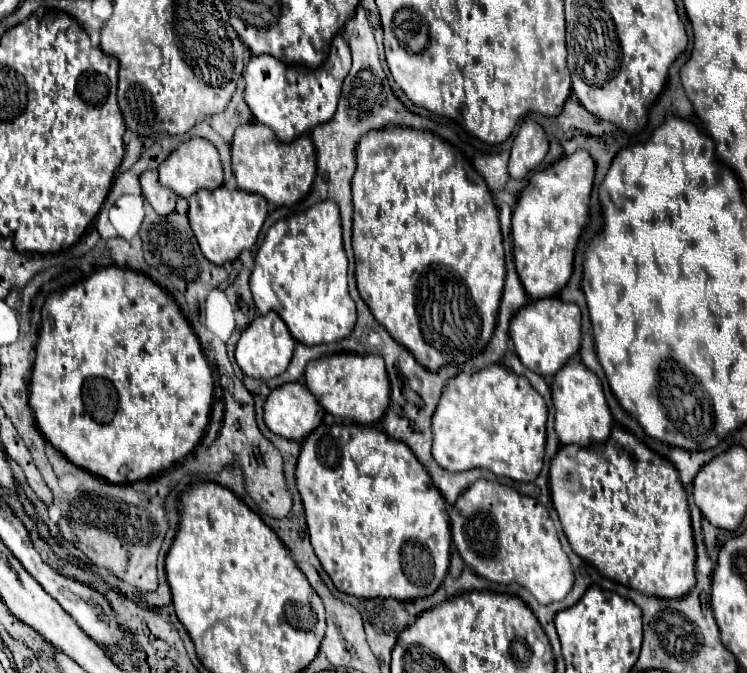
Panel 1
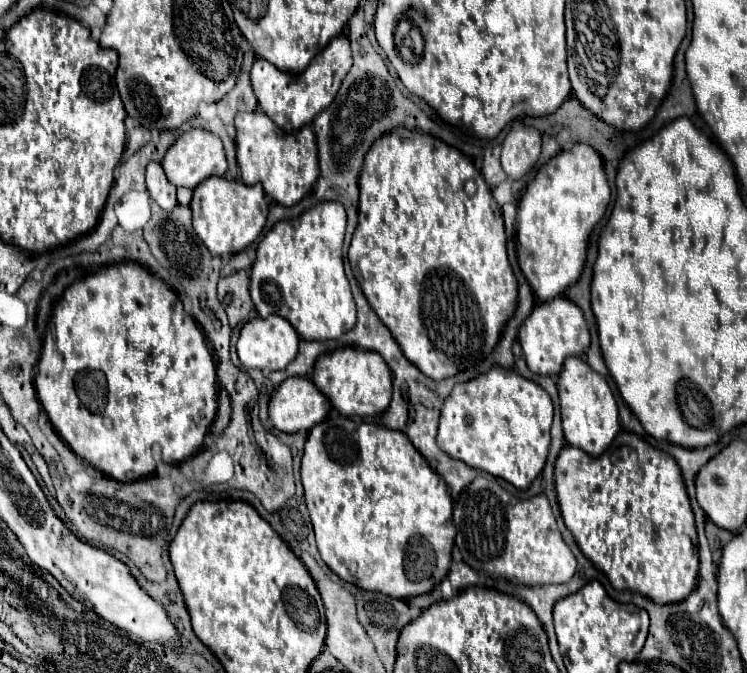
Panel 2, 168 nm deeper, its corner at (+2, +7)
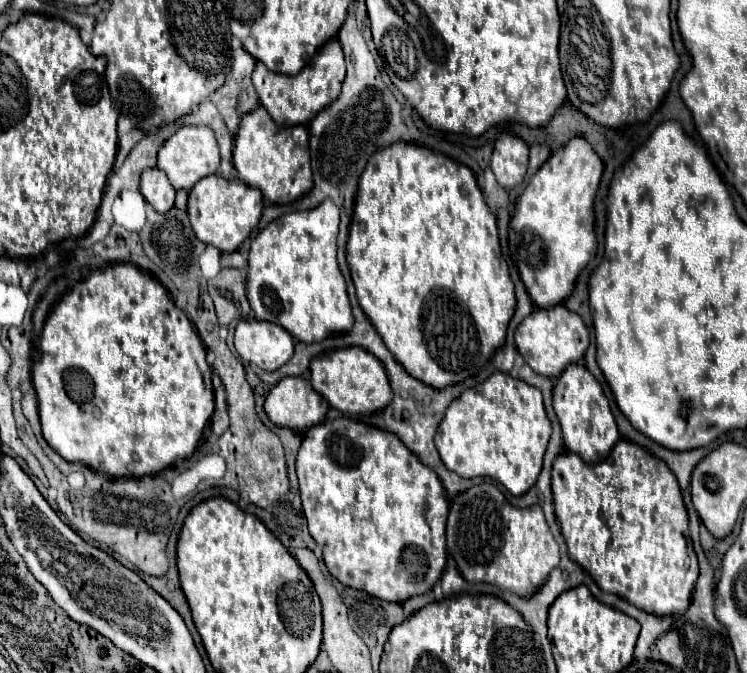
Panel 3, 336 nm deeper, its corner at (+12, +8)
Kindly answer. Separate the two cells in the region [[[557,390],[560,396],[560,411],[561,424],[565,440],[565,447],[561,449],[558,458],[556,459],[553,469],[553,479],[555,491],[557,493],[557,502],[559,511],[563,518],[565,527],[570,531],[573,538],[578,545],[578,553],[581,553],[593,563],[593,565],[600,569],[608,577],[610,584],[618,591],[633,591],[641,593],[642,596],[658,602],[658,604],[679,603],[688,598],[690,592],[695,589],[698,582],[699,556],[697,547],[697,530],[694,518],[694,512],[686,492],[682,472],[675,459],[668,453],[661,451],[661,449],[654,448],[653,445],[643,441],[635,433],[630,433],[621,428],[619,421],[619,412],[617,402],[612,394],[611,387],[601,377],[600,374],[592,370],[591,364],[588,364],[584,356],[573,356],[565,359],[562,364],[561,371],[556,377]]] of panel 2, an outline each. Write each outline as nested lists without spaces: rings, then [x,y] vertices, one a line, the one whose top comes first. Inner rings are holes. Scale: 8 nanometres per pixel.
[[[584,356],[565,359],[556,379],[565,444],[586,450],[591,457],[597,457],[622,430],[619,409],[611,387],[600,374],[592,370],[591,364],[588,364]]]
[[[622,429],[597,457],[565,444],[556,459],[553,479],[563,523],[576,540],[578,553],[604,572],[614,589],[638,592],[662,605],[688,598],[698,582],[697,530],[682,472],[670,454]]]

